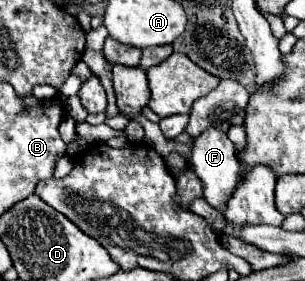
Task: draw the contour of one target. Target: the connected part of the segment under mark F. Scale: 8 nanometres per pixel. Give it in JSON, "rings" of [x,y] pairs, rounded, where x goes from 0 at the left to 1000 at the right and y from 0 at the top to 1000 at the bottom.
{"rings":[[[708,452],[675,459],[656,488],[636,495],[636,523],[630,523],[630,552],[616,566],[636,601],[643,623],[656,630],[662,658],[669,658],[669,708],[695,730],[695,737],[728,737],[767,687],[767,658],[780,651],[780,609],[787,609],[787,580],[774,566],[774,523],[767,509],[748,495],[748,480]]]}

